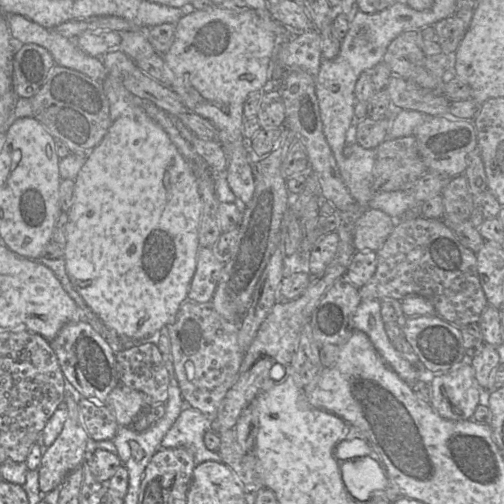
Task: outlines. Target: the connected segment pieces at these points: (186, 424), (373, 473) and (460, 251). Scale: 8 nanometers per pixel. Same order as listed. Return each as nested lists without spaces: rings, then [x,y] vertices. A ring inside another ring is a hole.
[[[186,408],[164,436],[161,449],[183,447],[191,452],[195,464],[205,461],[222,462],[217,452],[209,450],[204,443],[204,435],[211,429],[214,417],[207,417],[195,408]]]
[[[368,455],[340,461],[340,468],[347,491],[360,502],[370,500],[374,491],[385,490],[389,483],[379,463]]]
[[[404,216],[400,220],[396,220],[393,231],[383,246],[376,251],[376,257],[377,265],[374,275],[359,288],[362,301],[402,300],[406,296],[421,296],[433,304],[437,316],[457,327],[478,323],[482,312],[488,305],[479,280],[476,253],[465,247],[441,219]]]

